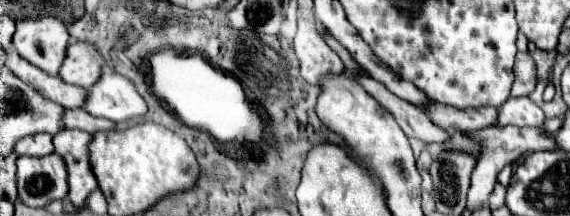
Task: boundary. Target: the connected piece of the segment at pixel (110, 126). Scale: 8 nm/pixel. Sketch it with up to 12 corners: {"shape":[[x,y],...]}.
{"shape":[[83,108],[65,110],[63,126],[89,134],[115,130],[115,122]]}

